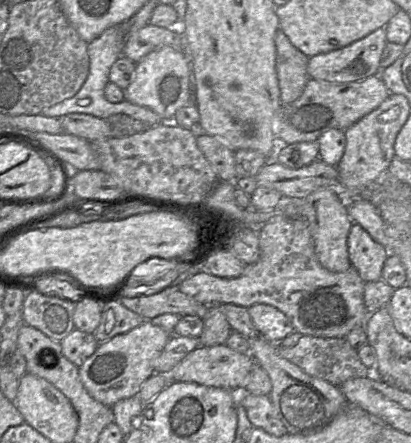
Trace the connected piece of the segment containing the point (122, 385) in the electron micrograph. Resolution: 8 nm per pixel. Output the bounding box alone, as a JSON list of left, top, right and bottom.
[79,320,171,407]

